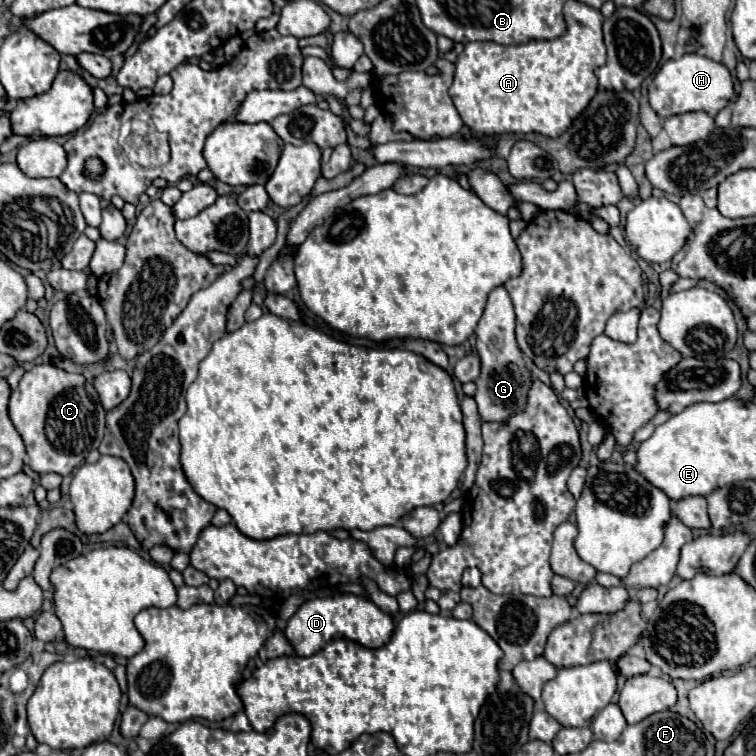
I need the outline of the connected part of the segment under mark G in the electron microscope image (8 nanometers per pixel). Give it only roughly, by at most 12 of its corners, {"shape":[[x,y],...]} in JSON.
{"shape":[[504,286],[476,326],[482,420],[518,412],[530,370],[514,340]]}

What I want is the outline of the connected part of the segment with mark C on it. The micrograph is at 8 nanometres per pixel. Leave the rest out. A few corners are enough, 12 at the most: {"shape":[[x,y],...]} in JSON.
{"shape":[[24,372],[10,420],[38,474],[72,474],[106,424],[82,374]]}

